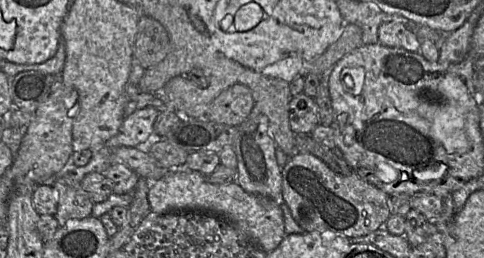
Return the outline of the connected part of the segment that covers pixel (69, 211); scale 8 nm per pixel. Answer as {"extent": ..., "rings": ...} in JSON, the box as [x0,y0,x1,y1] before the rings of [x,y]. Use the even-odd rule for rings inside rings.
{"extent":[53,174,94,226],"rings":[[[67,174],[58,176],[53,187],[58,194],[57,211],[54,217],[60,226],[71,219],[84,219],[91,215],[94,203],[83,192],[80,182]]]}

